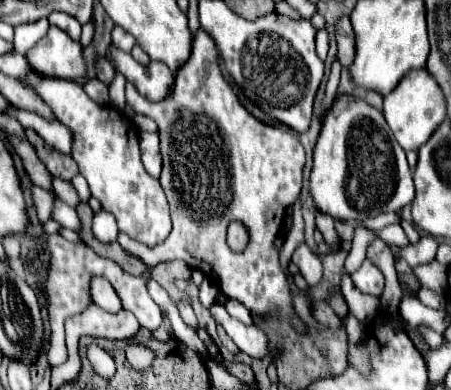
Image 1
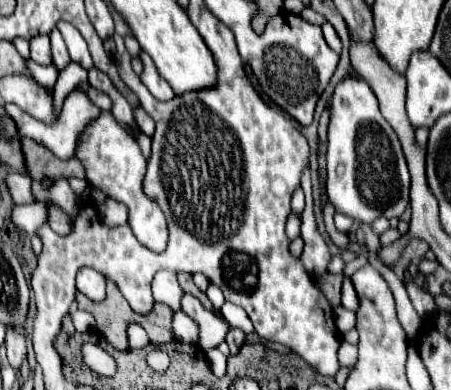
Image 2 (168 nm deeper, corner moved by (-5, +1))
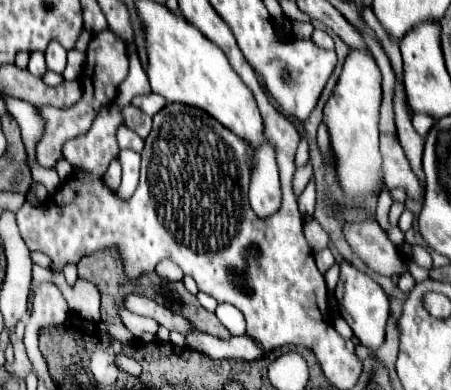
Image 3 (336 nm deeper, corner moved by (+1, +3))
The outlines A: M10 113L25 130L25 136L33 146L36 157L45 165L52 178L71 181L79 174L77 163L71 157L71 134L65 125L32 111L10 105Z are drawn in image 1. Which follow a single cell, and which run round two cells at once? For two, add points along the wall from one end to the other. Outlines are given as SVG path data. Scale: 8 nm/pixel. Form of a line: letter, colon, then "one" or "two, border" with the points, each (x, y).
A: two, border (25, 130), (30, 128), (46, 144), (59, 152), (69, 154)

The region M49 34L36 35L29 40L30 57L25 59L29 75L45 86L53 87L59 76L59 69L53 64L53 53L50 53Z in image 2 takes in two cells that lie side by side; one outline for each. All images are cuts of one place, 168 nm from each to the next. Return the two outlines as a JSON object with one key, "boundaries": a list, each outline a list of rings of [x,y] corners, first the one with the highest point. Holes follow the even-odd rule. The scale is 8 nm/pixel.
{"boundaries":[[[[49,34],[36,35],[29,40],[30,58],[37,64],[48,66],[53,63],[53,53],[50,53],[51,40]]],[[[32,58],[25,59],[25,66],[28,69],[29,75],[45,86],[53,87],[59,76],[59,69],[56,65],[49,64],[48,66],[37,64]]]]}

